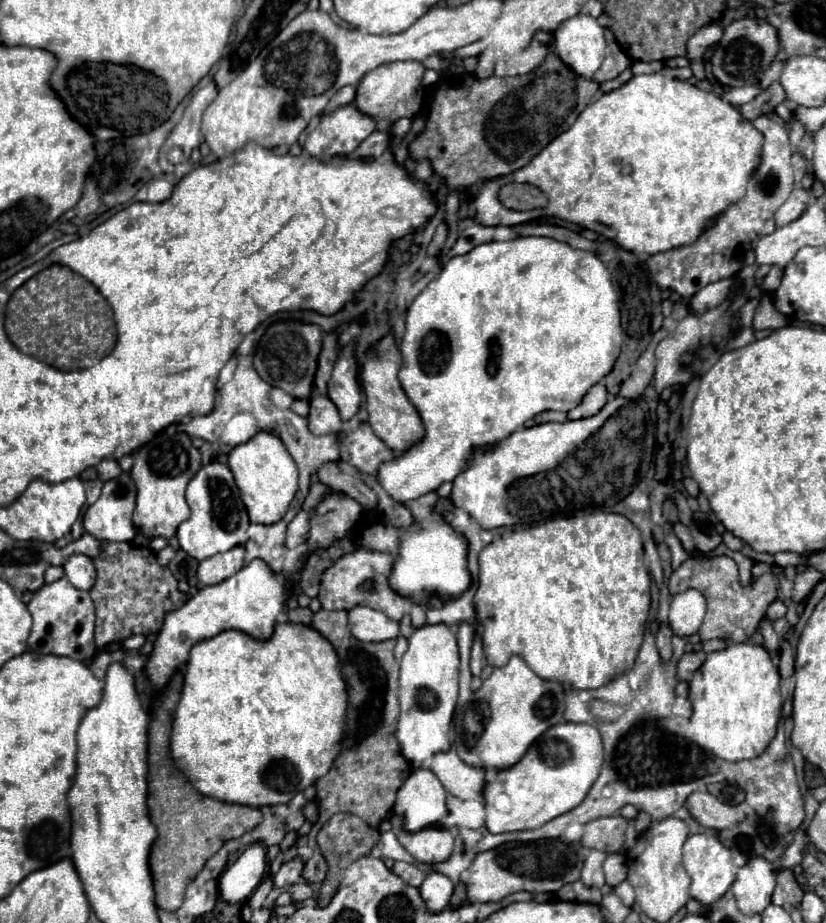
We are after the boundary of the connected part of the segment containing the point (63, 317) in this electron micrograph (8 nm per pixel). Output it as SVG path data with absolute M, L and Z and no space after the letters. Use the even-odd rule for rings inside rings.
M64 265L42 269L10 295L4 329L20 351L66 371L94 365L112 353L118 341L112 307L88 281Z

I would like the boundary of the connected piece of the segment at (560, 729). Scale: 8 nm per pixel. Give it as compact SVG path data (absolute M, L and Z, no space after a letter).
M558 723L552 725L534 745L528 747L524 757L510 765L508 769L500 769L496 779L486 783L482 789L482 799L486 803L486 829L490 833L510 833L524 829L538 829L552 821L558 815L574 809L588 793L592 783L596 781L602 767L602 741L600 733L594 725L584 723Z

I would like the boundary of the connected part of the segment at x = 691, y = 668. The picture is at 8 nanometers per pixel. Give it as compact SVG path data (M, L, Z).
M690 651L690 653L684 653L676 665L676 677L678 681L690 681L692 673L704 663L706 655L704 651Z

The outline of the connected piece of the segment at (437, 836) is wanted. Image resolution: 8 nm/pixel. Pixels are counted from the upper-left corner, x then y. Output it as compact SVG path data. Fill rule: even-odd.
M392 817L392 825L398 829L400 845L404 845L404 849L416 863L442 863L454 853L454 835L450 829L428 827L416 833L406 833L400 827L398 817Z

